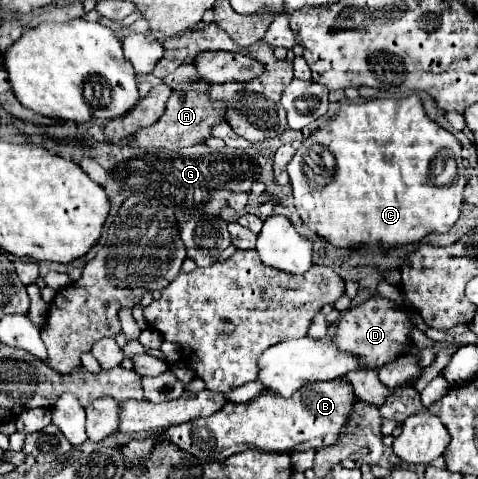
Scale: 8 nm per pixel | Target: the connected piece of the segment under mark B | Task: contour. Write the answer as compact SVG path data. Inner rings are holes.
M338 378L322 384L308 384L290 398L278 396L276 392L262 392L244 404L228 402L220 412L214 412L214 416L190 420L190 424L170 426L162 436L204 462L222 462L248 448L266 452L318 450L336 442L354 402L356 398L350 384Z

